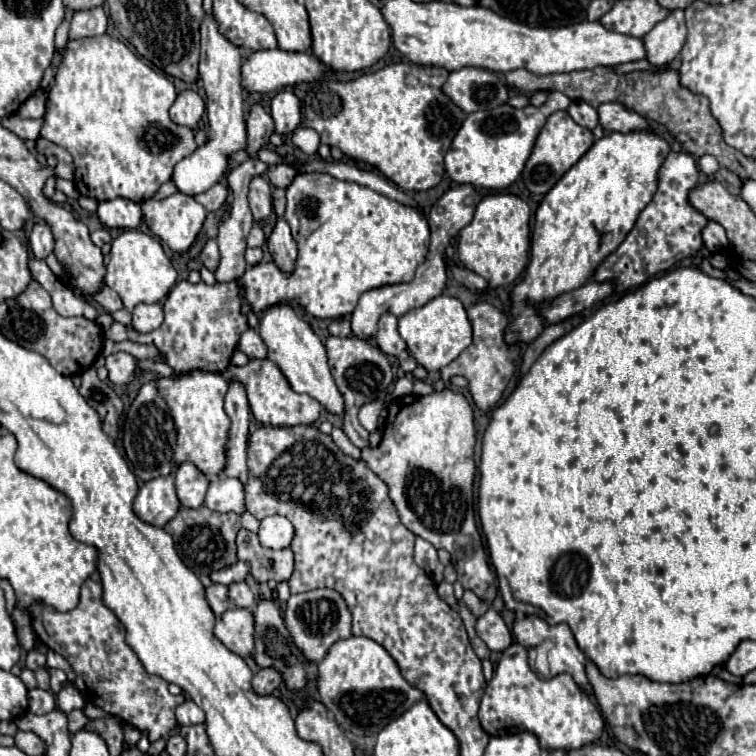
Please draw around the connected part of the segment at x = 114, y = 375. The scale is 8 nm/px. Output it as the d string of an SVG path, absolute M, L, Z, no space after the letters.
M118 351L106 357L106 369L110 373L110 381L116 385L126 385L136 371L136 359L130 353Z

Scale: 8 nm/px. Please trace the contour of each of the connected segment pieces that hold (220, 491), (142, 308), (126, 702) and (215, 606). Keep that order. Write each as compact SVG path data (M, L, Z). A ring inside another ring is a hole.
M216 477L210 481L204 505L218 513L238 513L246 511L244 507L244 485L232 477Z
M140 303L134 311L132 311L132 327L140 333L148 333L154 331L162 325L162 307L158 303Z
M86 579L80 591L80 603L72 611L60 613L54 607L48 607L42 603L34 605L30 611L32 611L32 629L36 637L70 663L70 667L76 673L74 685L82 693L86 703L92 703L104 709L106 713L124 719L126 723L134 725L142 733L150 733L150 741L168 737L178 723L180 725L204 723L206 715L192 699L184 701L182 695L178 697L172 695L168 691L168 683L162 677L146 673L138 655L124 641L122 623L102 603L100 583ZM94 659L100 661L100 669L92 667ZM174 711L176 711L176 717L174 717Z
M212 583L210 587L206 587L206 599L208 599L210 609L212 609L216 615L220 615L220 613L224 613L226 609L230 609L228 587L226 587L226 585Z

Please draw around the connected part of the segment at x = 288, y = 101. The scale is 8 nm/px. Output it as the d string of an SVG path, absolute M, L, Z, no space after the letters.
M280 91L270 103L270 115L276 123L276 133L292 133L300 125L300 99L292 91Z

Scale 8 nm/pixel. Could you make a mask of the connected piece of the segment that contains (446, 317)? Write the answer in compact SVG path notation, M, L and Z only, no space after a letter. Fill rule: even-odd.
M438 295L430 303L404 313L398 319L398 331L406 341L410 355L428 371L440 371L472 343L472 325L466 309L460 299L450 295Z

